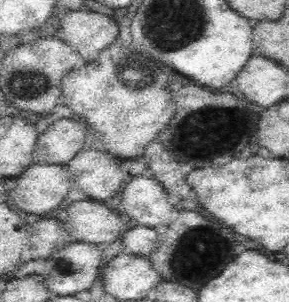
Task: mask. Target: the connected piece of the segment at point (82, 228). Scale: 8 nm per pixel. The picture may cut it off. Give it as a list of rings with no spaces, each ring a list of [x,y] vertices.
[[[90,199],[80,200],[66,208],[62,219],[69,242],[110,244],[122,239],[125,222],[120,224],[120,216],[100,203]]]

